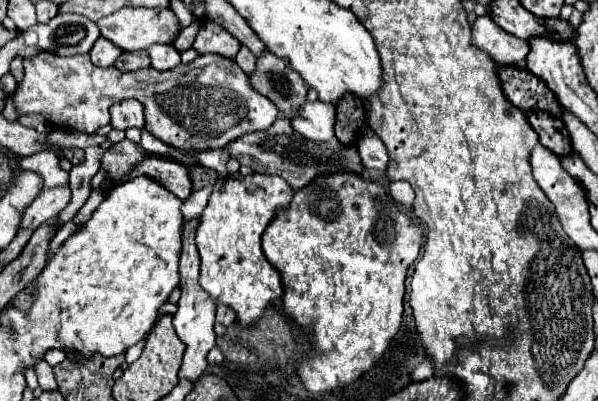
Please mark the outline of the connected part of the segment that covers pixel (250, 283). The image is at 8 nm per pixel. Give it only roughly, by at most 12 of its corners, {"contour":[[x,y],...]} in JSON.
{"contour":[[217,180],[195,234],[199,284],[245,328],[283,296],[261,234],[293,188]]}

